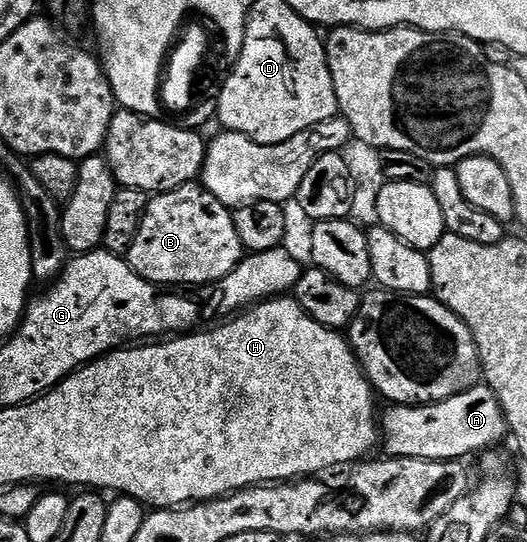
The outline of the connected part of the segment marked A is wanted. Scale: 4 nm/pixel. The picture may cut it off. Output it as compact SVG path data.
M484 384L442 402L420 406L393 404L388 409L383 414L383 450L385 446L384 453L390 458L455 462L468 459L468 454L480 455L507 438L503 408L492 388Z

